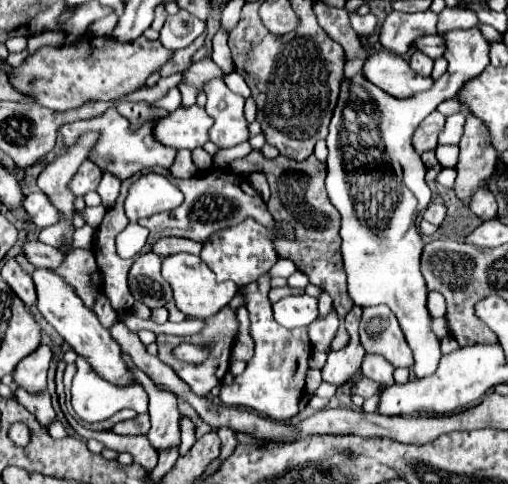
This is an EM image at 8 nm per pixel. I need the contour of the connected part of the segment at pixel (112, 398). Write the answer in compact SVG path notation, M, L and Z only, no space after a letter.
M78 356L76 366L78 366L78 372L76 372L74 382L72 382L72 408L84 422L108 420L116 412L120 412L122 408L132 408L138 414L148 410L146 408L148 398L146 398L146 392L144 392L144 388L140 384L138 386L114 386L114 384L108 384L104 378L98 378L98 374L94 374L92 366L82 356Z

